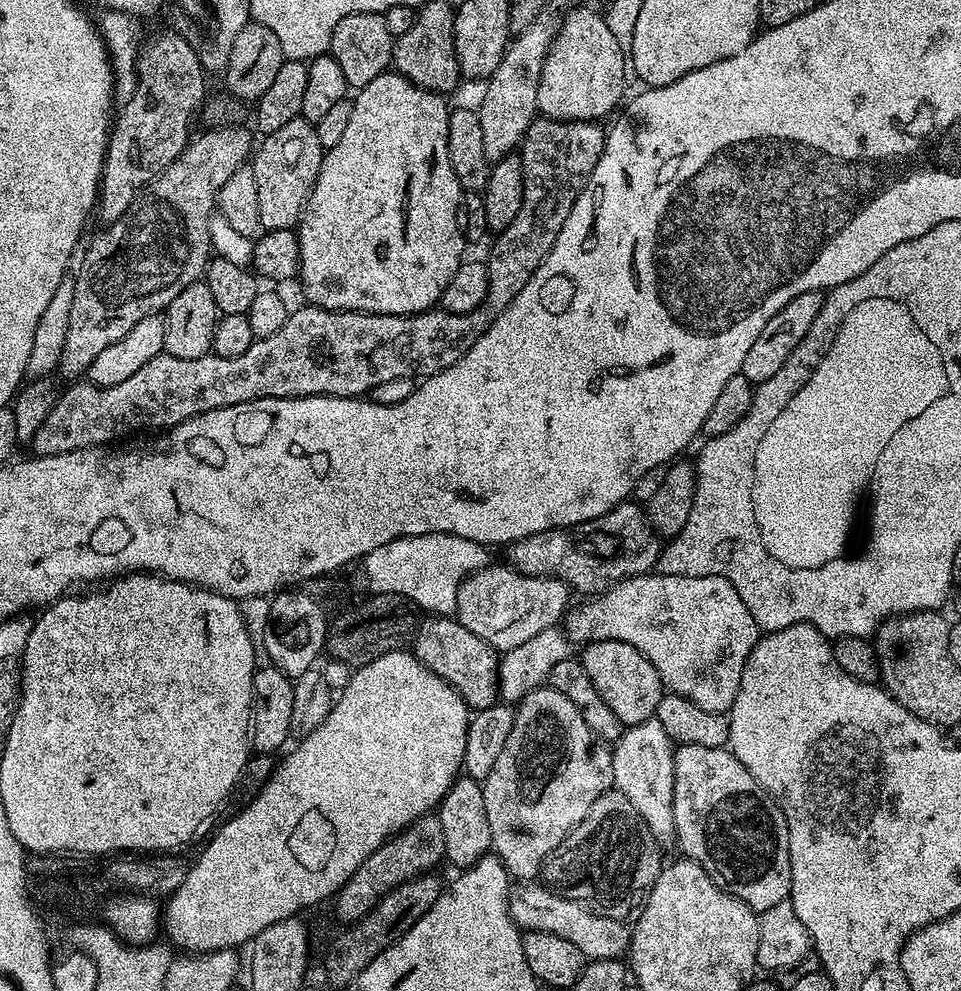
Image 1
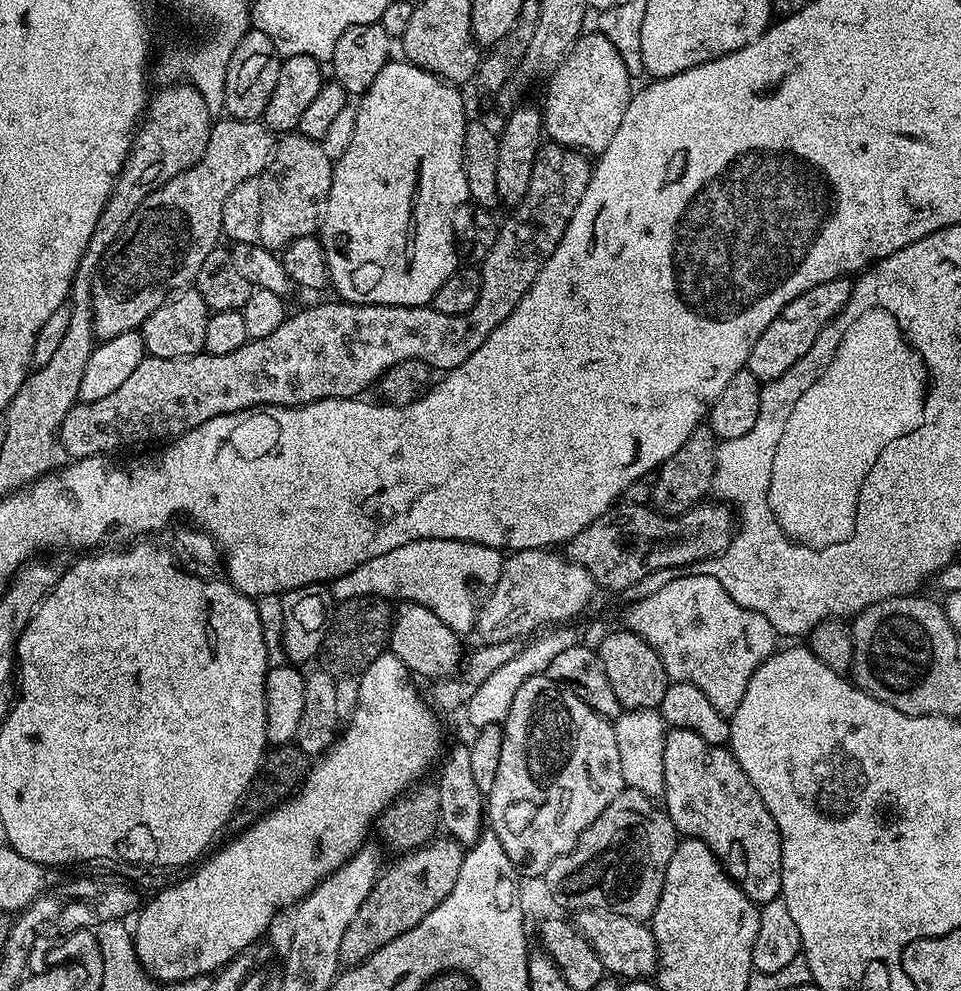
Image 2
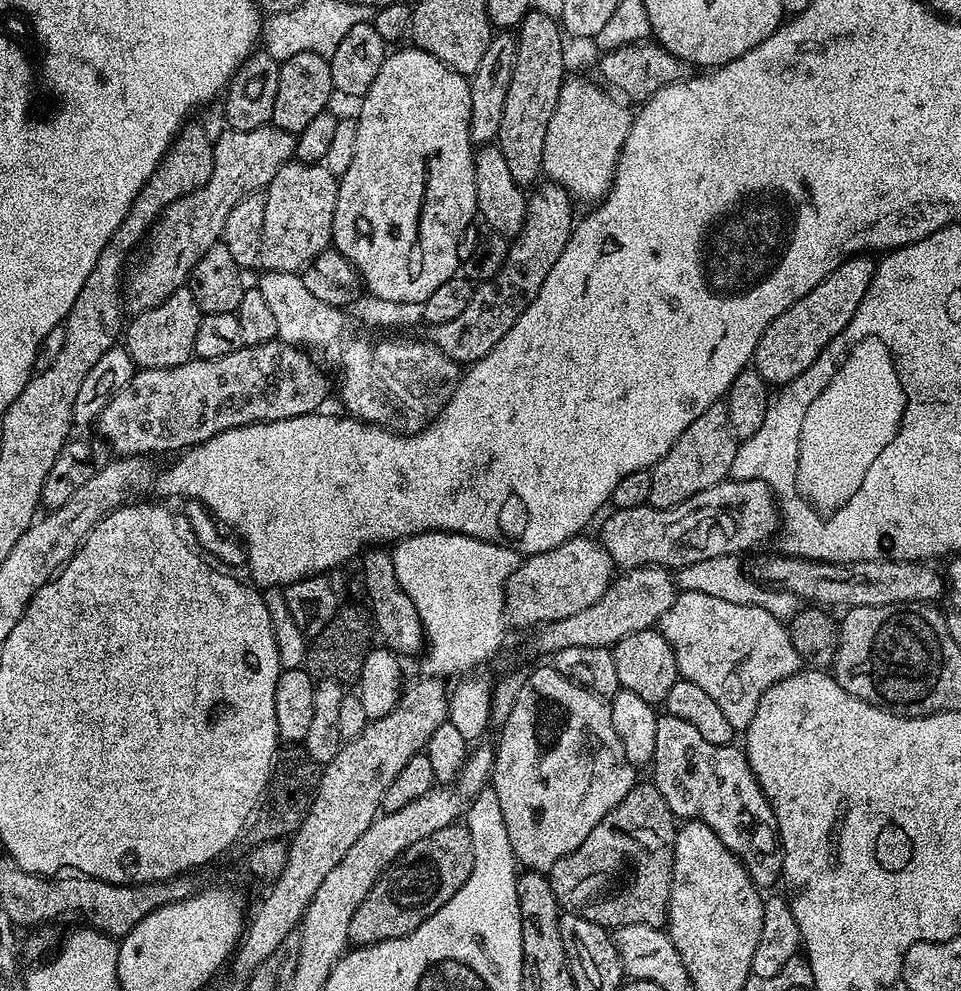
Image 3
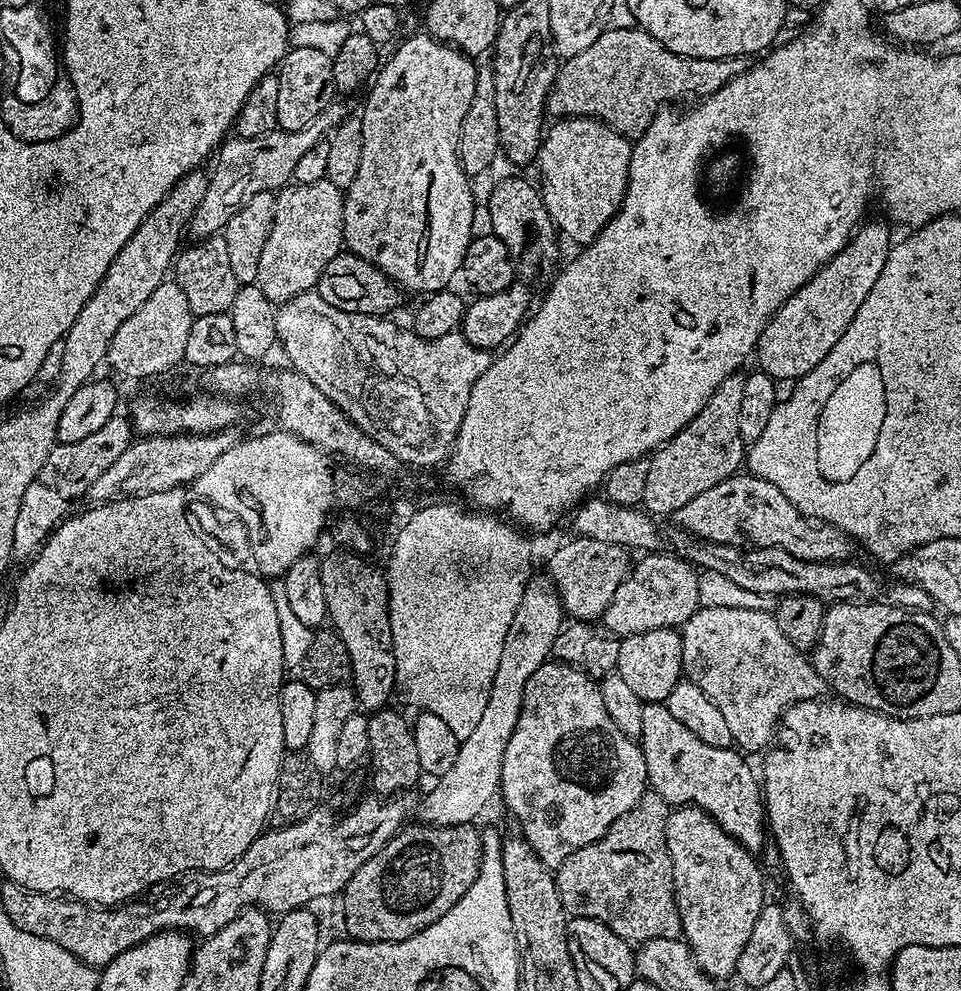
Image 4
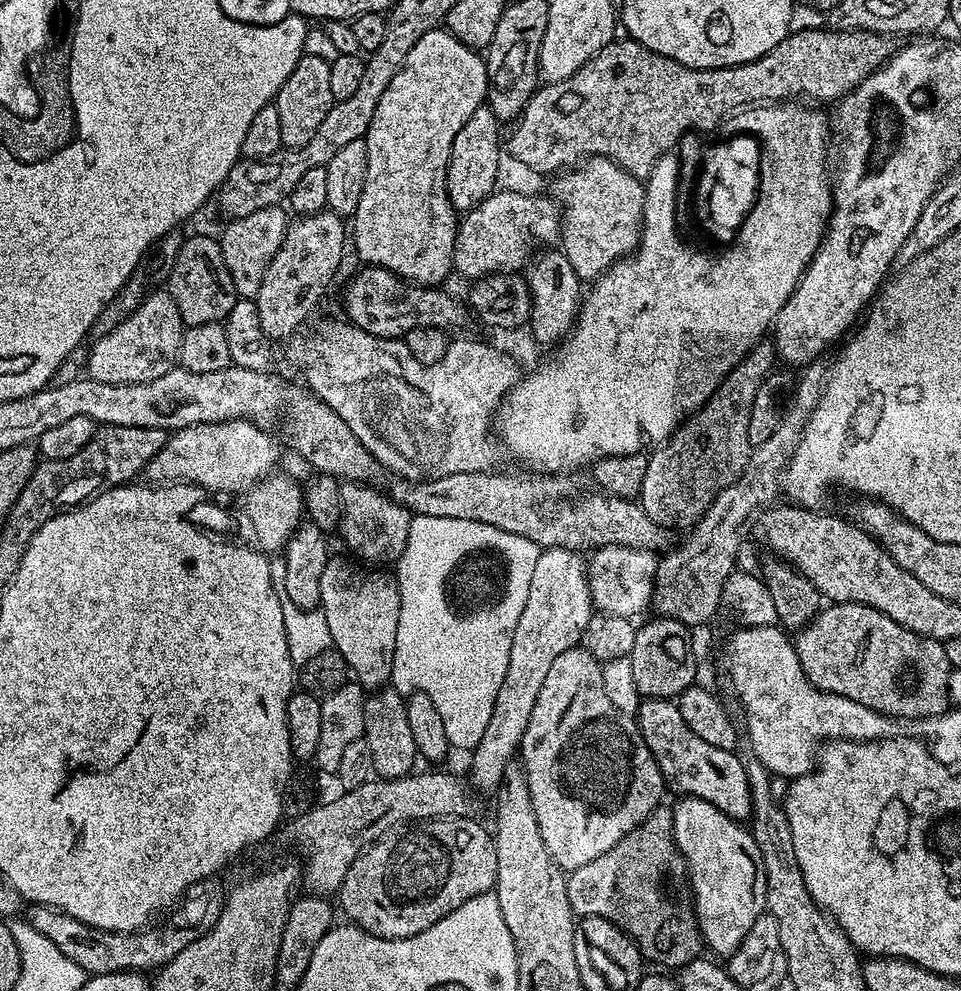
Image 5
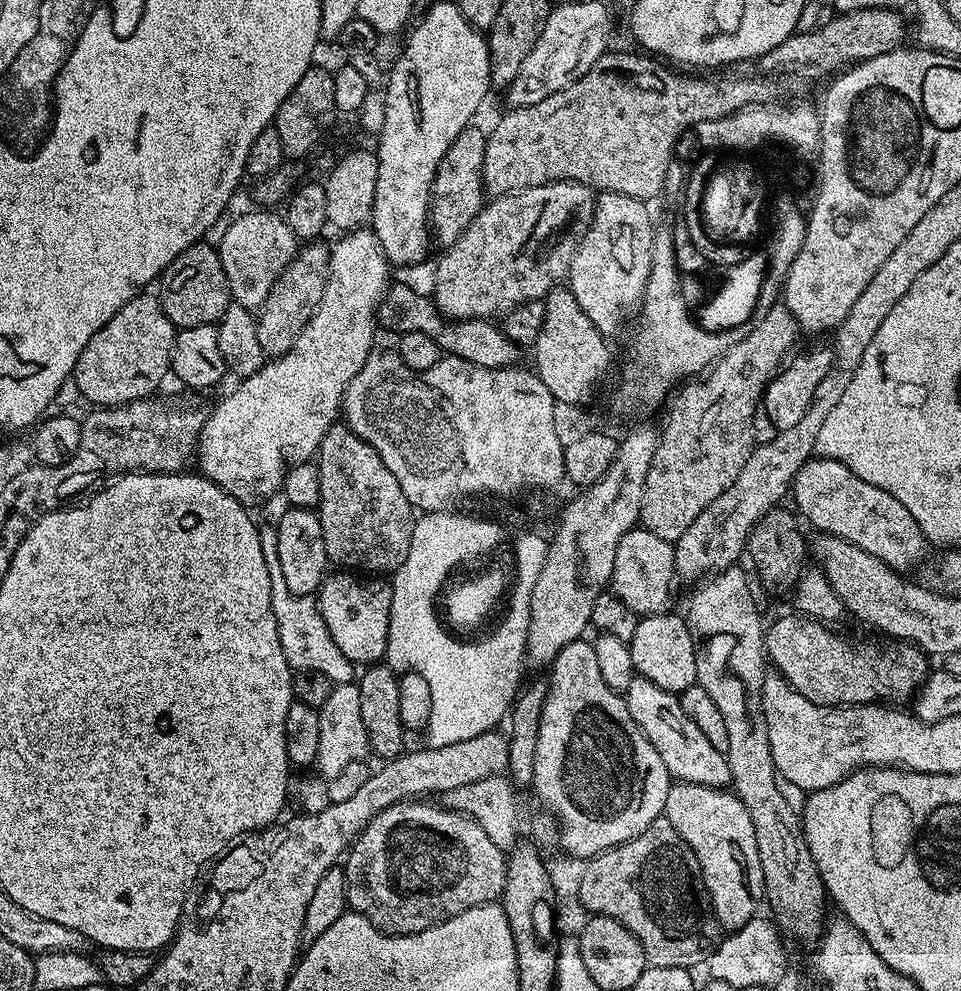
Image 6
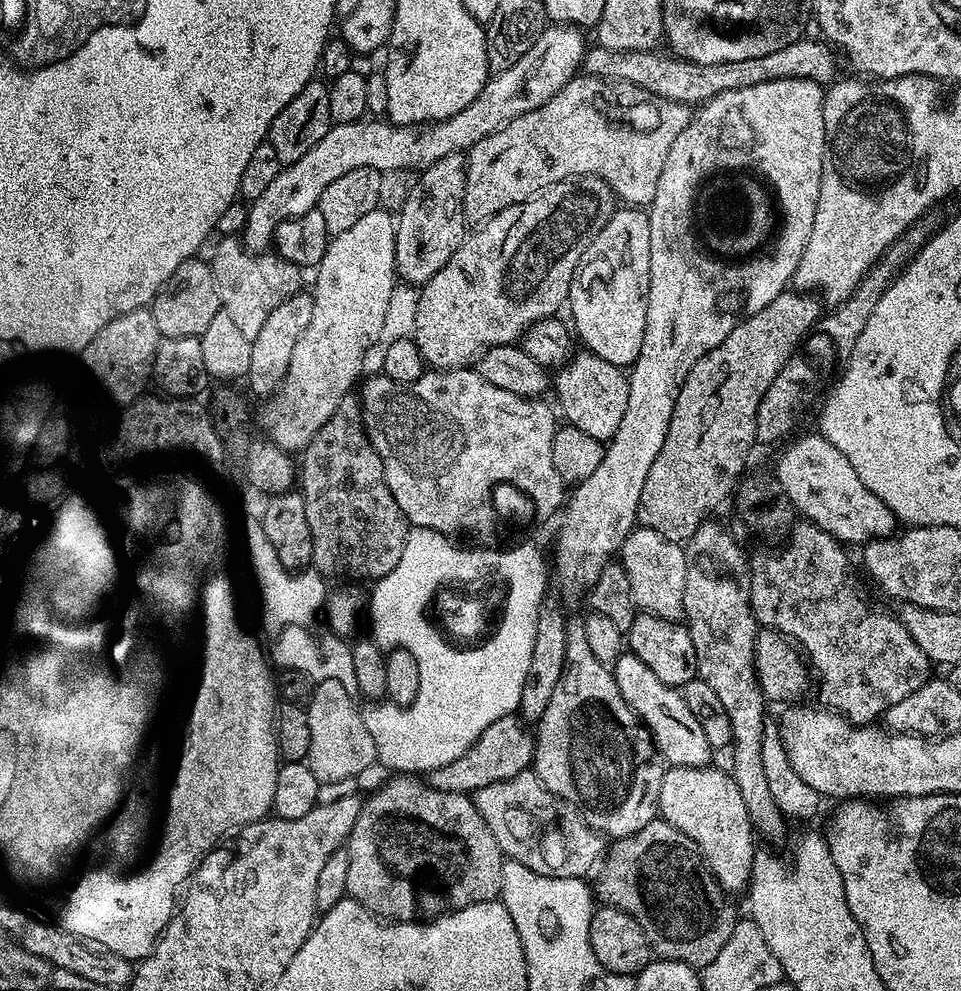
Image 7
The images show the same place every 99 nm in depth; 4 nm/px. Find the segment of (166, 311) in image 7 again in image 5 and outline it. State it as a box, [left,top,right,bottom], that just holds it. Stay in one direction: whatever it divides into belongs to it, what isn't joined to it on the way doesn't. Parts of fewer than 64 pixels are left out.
[166,236,237,327]

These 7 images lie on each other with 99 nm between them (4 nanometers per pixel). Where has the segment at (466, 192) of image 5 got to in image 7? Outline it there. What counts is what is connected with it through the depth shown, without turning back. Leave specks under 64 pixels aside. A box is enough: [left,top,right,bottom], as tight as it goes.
[396,152,466,286]

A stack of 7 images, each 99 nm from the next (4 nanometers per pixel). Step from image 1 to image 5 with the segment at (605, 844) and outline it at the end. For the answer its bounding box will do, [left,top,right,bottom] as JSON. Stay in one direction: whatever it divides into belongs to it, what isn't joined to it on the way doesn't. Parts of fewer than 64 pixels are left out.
[567,807,701,970]

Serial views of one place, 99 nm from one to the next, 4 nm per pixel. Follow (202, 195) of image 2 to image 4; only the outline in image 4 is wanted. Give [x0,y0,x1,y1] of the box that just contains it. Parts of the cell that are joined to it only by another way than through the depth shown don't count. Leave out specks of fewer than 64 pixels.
[190,130,314,238]

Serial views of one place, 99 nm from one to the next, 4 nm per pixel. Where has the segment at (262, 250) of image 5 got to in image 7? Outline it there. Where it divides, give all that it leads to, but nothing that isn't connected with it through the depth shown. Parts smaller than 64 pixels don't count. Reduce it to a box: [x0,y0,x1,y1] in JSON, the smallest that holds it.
[210,236,302,338]

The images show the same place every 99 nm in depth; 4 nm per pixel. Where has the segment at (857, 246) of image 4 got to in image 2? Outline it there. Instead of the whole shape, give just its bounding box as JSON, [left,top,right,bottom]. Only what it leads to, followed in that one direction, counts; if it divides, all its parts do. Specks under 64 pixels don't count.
[746,276,853,382]

